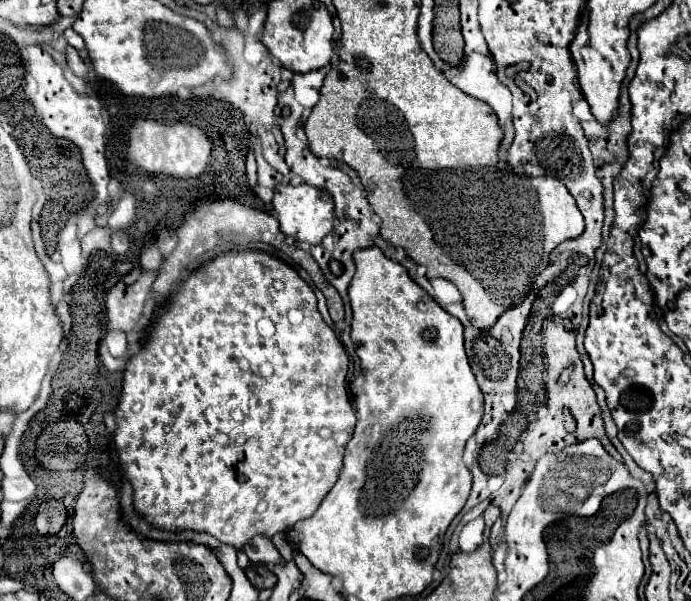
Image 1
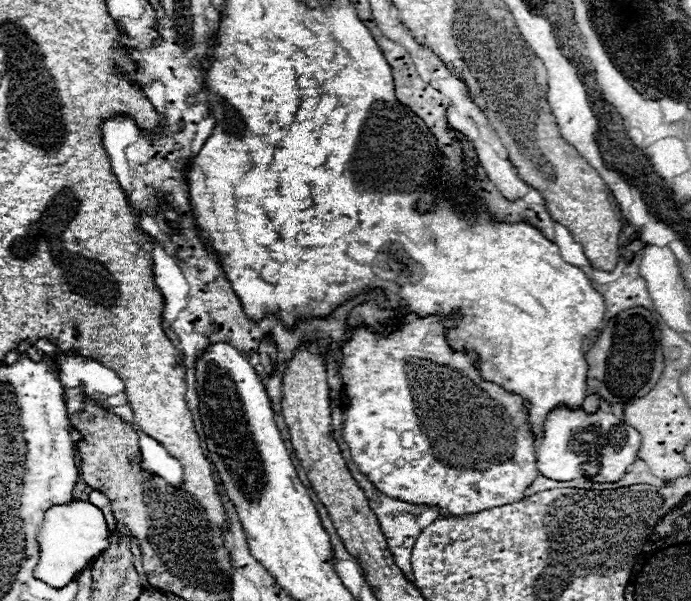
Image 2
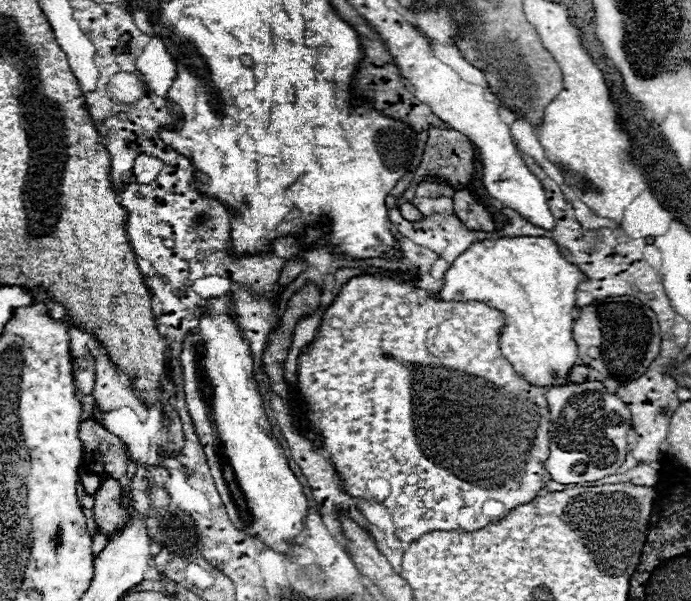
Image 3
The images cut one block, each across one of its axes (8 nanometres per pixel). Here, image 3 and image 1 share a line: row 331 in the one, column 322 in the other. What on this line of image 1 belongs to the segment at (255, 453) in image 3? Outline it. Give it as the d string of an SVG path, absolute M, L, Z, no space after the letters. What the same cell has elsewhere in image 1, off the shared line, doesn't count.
M278 184L278 190L274 190L274 212L280 222L280 230L286 236L292 236L300 242L308 244L320 244L322 238L334 228L334 204L328 198L324 190L318 190L310 184Z

